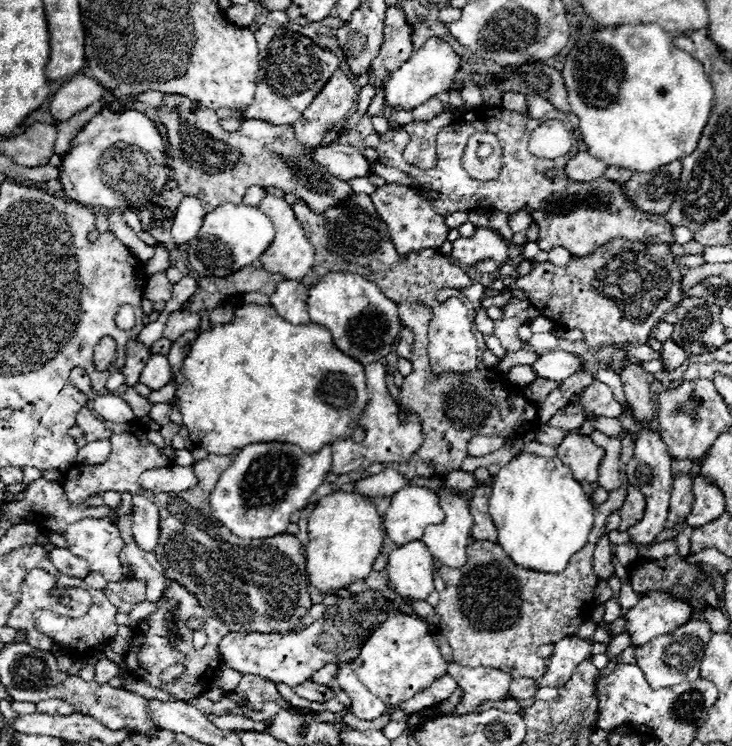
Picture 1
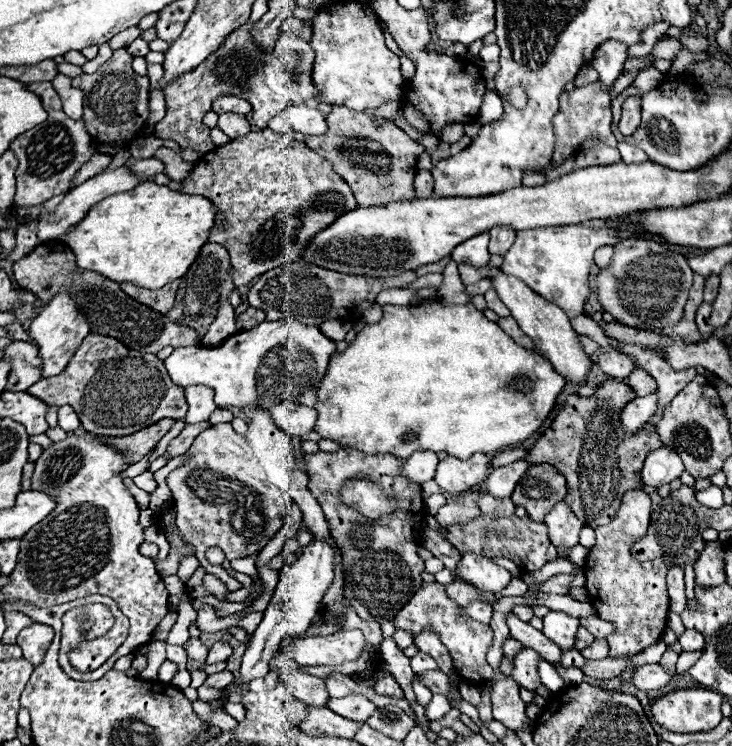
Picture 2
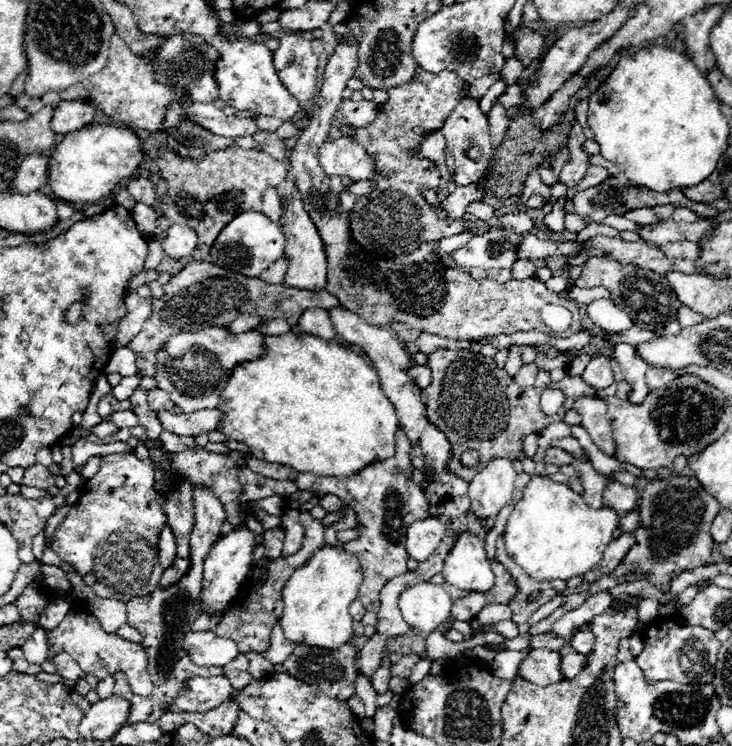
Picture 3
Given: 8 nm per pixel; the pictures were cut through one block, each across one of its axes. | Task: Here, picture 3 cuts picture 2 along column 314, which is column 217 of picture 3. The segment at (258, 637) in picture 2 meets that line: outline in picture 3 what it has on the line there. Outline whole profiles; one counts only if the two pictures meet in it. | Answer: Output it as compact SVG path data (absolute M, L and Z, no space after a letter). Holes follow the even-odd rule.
M248 526L232 530L230 534L224 534L214 542L210 554L204 558L204 586L202 586L202 606L214 614L214 618L220 618L226 612L228 602L232 602L238 596L238 590L242 582L246 580L252 566L252 550L256 544L256 536L248 530Z

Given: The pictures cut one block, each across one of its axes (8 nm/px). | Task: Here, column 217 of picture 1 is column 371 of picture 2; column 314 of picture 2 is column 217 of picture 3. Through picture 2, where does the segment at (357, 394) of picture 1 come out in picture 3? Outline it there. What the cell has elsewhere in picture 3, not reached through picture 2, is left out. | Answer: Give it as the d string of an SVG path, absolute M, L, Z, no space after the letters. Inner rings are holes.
M292 330L280 336L264 336L264 348L266 348L266 356L258 358L258 360L250 360L250 362L242 362L238 366L234 366L224 390L220 392L220 402L218 402L218 410L224 412L222 422L218 424L218 432L222 432L226 438L242 442L250 448L250 456L266 460L266 462L278 462L284 466L290 466L298 472L312 472L312 474L322 474L322 476L350 476L356 470L362 470L362 466L368 466L370 462L378 460L378 458L390 458L394 454L394 434L398 430L398 418L394 412L394 406L390 404L390 400L384 396L382 388L380 388L380 380L378 380L378 372L354 350L334 342L334 340L322 340L318 336L312 334L304 334L298 332L294 334Z

